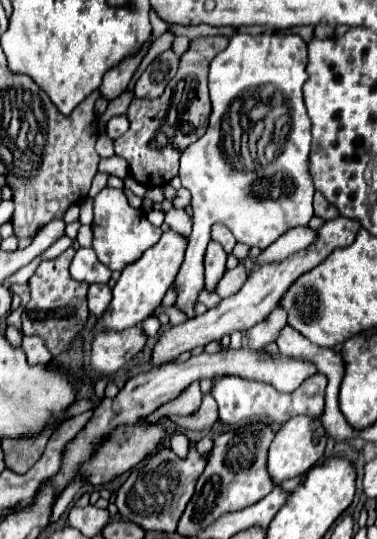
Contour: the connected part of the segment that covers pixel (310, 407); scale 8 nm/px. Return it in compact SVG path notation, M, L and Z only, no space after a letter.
M320 373L306 379L292 393L280 393L272 385L266 385L260 381L226 377L226 379L220 379L218 383L214 383L212 397L218 403L218 413L220 413L220 419L224 423L244 425L250 421L266 421L270 425L276 425L276 423L284 423L296 415L310 415L310 417L322 415L322 411L324 411L324 389L326 389L326 377Z

